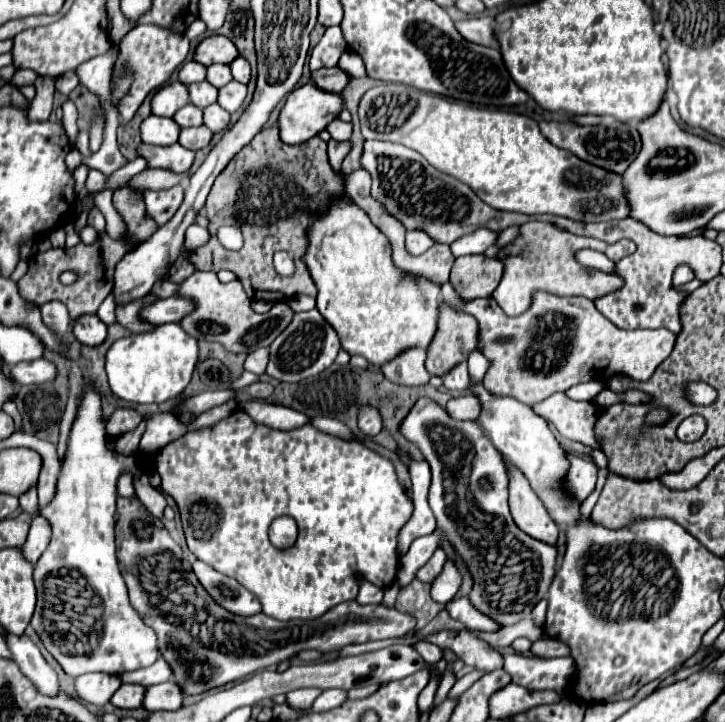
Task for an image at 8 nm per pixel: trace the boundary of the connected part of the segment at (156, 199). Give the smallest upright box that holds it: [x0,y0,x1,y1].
[144,186,184,226]

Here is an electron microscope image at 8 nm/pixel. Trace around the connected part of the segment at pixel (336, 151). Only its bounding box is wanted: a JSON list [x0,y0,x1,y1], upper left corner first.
[328,140,352,170]

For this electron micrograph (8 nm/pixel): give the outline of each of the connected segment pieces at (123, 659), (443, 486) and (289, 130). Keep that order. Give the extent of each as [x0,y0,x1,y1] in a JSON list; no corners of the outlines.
[[30,390,160,678],[396,400,556,628],[278,84,344,144]]

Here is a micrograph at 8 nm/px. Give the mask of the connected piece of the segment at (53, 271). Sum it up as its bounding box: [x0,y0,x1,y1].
[18,234,128,322]

